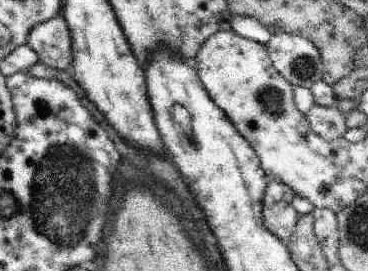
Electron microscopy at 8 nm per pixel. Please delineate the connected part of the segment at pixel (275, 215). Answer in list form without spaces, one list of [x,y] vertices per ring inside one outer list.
[[[269,181],[262,201],[264,226],[286,245],[301,216],[293,207],[294,195],[294,191],[284,183]]]

